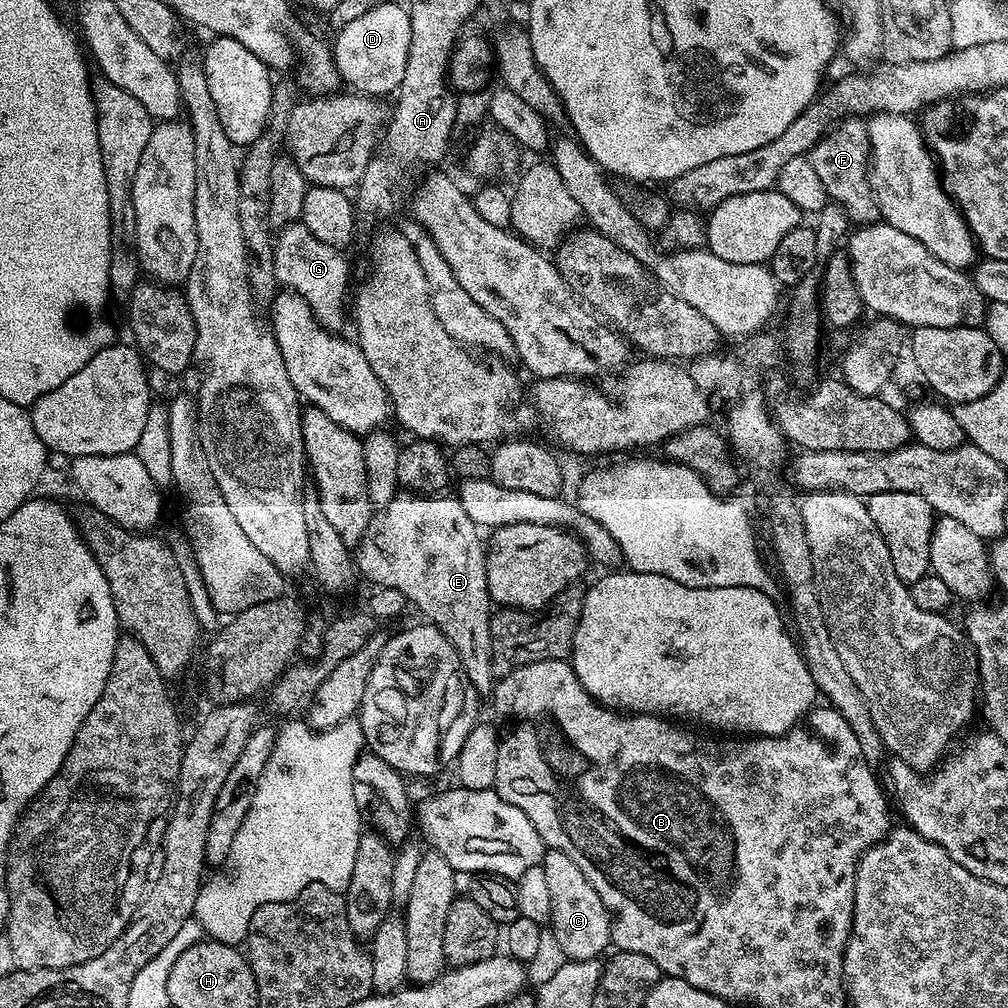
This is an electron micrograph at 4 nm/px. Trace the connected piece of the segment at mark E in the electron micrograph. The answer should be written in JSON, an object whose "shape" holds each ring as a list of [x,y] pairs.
{"shape":[[[396,495],[375,513],[372,523],[368,525],[368,532],[358,545],[354,563],[359,575],[363,579],[365,576],[372,586],[402,590],[409,605],[417,608],[425,621],[435,624],[436,629],[454,646],[462,662],[462,670],[466,670],[466,678],[470,678],[477,693],[488,694],[494,687],[490,634],[494,605],[486,586],[486,540],[480,525],[470,518],[470,514],[466,514],[459,498],[448,495]]]}

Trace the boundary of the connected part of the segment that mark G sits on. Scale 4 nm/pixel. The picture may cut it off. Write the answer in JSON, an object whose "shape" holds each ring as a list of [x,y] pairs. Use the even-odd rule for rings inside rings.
{"shape":[[[303,222],[283,225],[274,240],[277,285],[306,298],[316,321],[329,330],[340,330],[344,324],[344,295],[348,292],[348,264],[344,256],[341,249],[326,246],[322,238],[310,234]]]}

